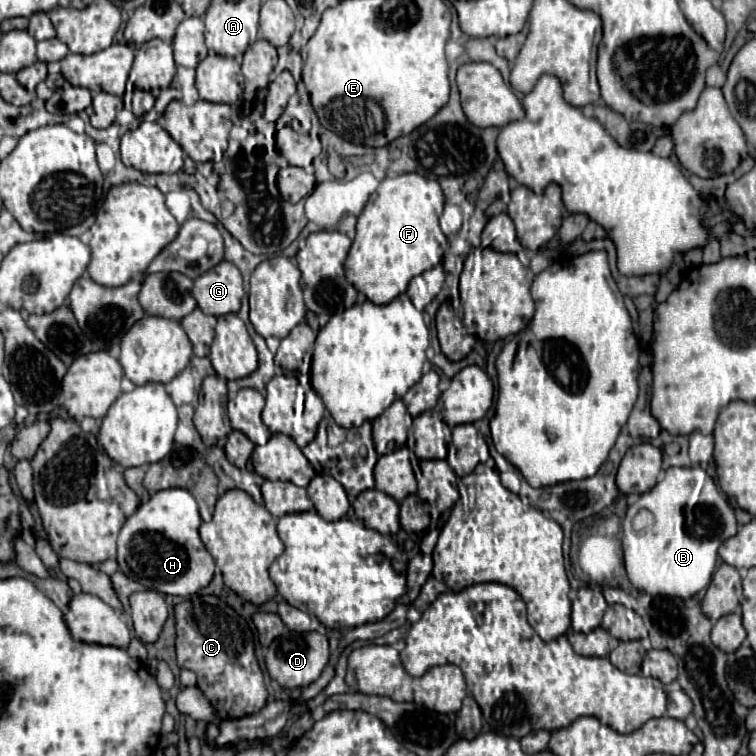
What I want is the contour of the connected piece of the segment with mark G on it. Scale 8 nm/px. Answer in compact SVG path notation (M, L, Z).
M222 260L212 270L204 272L194 280L192 296L198 308L210 316L224 316L240 310L240 300L244 296L244 284L240 270L232 262Z

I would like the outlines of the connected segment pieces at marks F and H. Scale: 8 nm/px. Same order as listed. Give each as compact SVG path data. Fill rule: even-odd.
M420 174L384 178L358 216L356 238L344 264L348 282L374 304L388 304L404 294L408 282L438 266L448 248L448 240L438 226L444 204L444 194L436 180Z
M160 490L124 522L118 534L118 550L120 544L126 544L126 564L140 584L162 594L192 596L206 588L214 574L214 560L198 536L200 524L198 504L188 490Z

